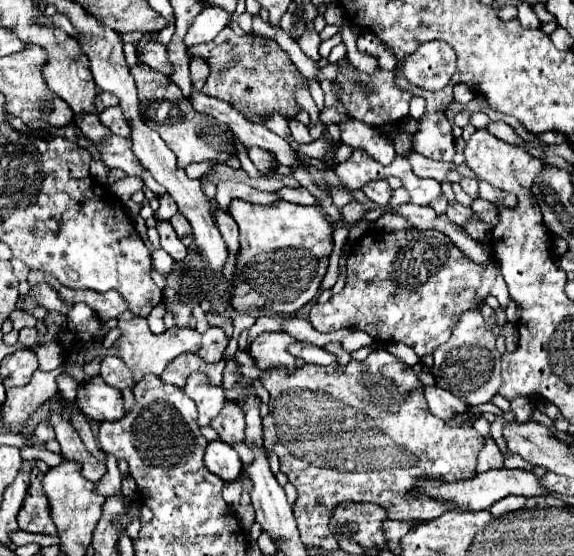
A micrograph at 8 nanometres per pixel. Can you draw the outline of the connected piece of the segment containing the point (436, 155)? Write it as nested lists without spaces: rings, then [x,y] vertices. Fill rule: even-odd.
[[[407,84],[407,90],[427,100],[427,112],[421,118],[421,130],[413,138],[413,150],[431,160],[451,162],[455,156],[455,140],[451,134],[451,126],[447,126],[443,114],[437,114],[441,102],[447,104],[445,96],[451,94],[451,88],[445,86],[441,92],[427,92]]]

